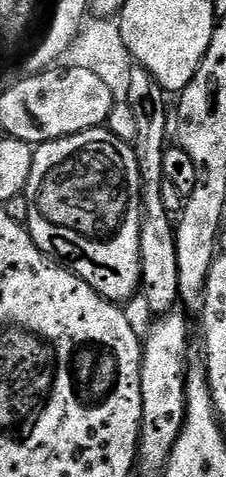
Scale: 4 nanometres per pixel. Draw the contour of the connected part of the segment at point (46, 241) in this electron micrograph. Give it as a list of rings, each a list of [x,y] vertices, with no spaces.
[[[105,128],[85,130],[60,140],[43,142],[35,149],[32,172],[24,191],[28,200],[28,227],[34,243],[55,262],[61,262],[109,302],[122,304],[139,293],[141,280],[140,172],[131,143],[112,136]]]

